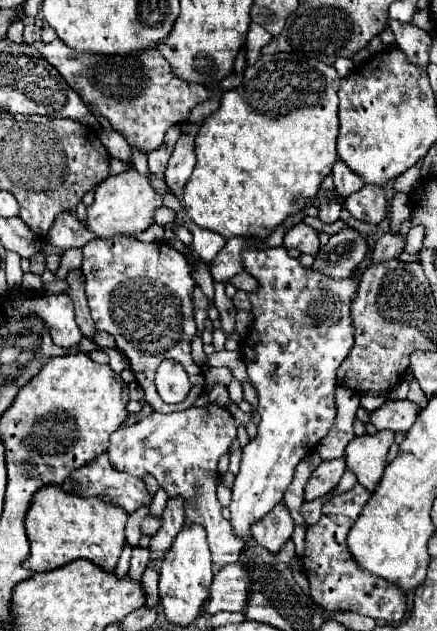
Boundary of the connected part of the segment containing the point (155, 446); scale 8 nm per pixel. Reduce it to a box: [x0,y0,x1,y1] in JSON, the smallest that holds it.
[107,405,243,573]

